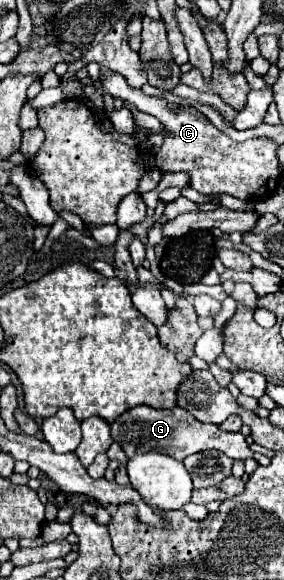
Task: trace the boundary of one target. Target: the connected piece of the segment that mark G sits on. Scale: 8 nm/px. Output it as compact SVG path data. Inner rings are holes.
M140 405L134 409L128 409L122 413L116 421L110 423L114 441L124 449L128 457L136 453L148 453L148 451L160 451L168 453L170 457L182 461L192 453L200 453L206 449L216 449L228 455L230 459L250 459L254 453L250 451L246 439L242 433L228 433L212 423L200 423L196 421L186 409L174 407L174 409L152 409L148 405Z

